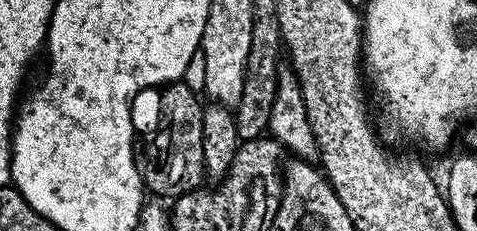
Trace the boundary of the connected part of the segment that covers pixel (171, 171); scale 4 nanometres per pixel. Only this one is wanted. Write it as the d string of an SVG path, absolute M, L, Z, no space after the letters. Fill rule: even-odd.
M171 83L161 90L162 93L158 97L158 130L154 133L154 138L150 141L150 154L146 157L146 165L144 161L144 168L141 170L142 180L145 188L150 189L158 197L170 197L169 199L177 199L183 197L186 193L193 193L203 188L202 181L206 177L206 168L204 167L204 123L202 122L202 110L204 108L203 102L198 102L198 97L192 90L186 86L186 83Z

